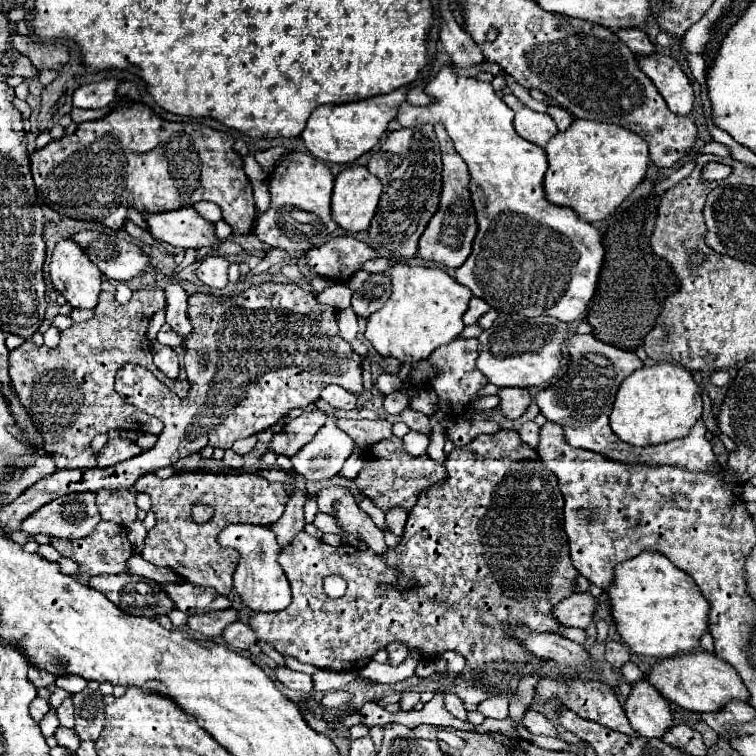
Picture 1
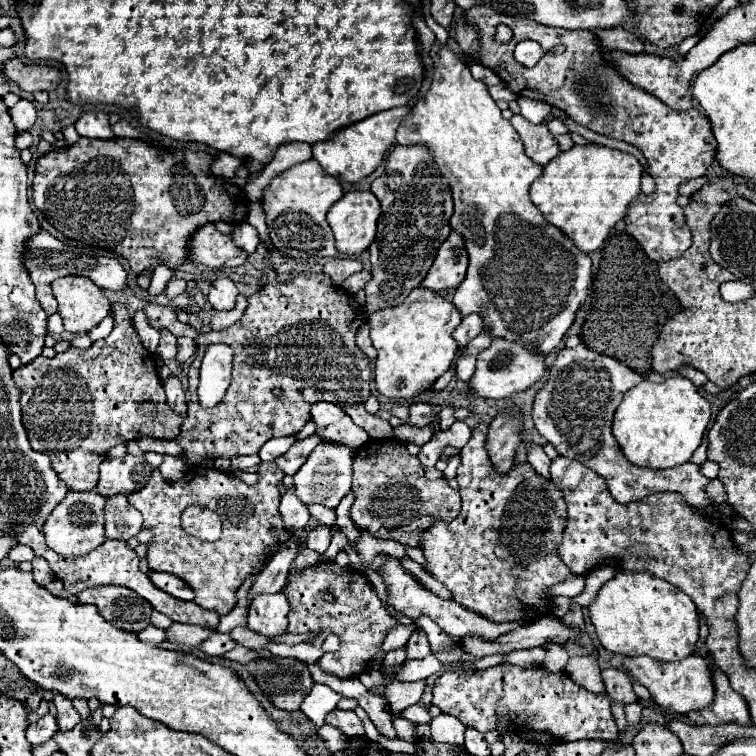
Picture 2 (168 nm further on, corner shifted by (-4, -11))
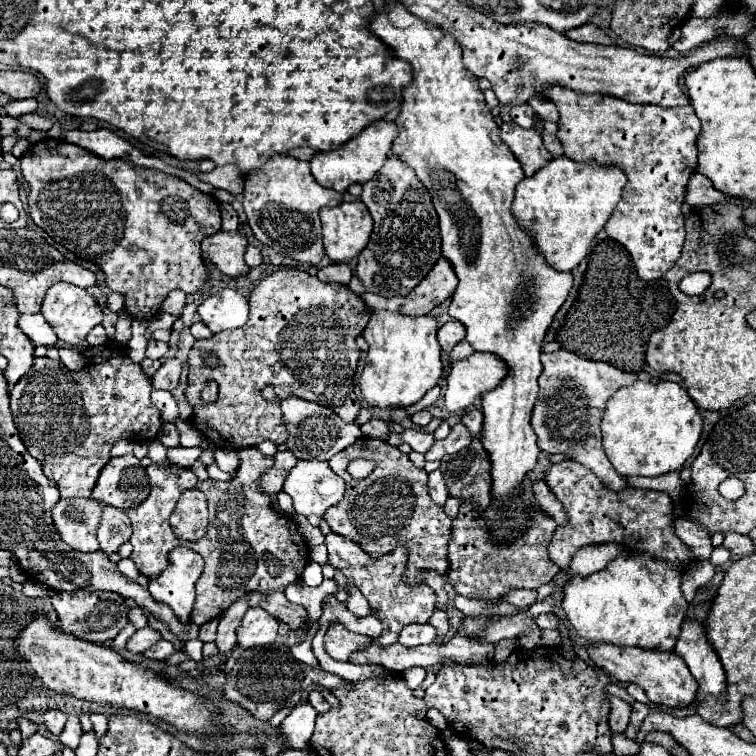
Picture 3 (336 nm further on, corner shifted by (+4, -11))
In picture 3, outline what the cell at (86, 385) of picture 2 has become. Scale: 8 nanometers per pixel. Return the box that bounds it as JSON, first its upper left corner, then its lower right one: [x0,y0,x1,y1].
[10,350,162,498]

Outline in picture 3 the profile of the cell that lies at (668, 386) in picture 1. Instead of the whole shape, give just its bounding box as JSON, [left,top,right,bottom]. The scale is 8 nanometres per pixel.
[600,380,702,476]

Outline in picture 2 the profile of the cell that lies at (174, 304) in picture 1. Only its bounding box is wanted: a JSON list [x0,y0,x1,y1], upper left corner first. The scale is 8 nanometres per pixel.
[176,336,196,362]

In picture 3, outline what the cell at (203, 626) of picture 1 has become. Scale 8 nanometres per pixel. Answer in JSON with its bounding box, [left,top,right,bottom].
[126,628,162,654]

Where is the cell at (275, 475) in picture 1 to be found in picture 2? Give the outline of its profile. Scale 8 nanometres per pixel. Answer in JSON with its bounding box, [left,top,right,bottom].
[308,504,336,526]

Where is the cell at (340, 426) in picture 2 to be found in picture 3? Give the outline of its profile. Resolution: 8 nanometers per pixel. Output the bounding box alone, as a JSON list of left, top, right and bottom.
[280,396,362,460]

